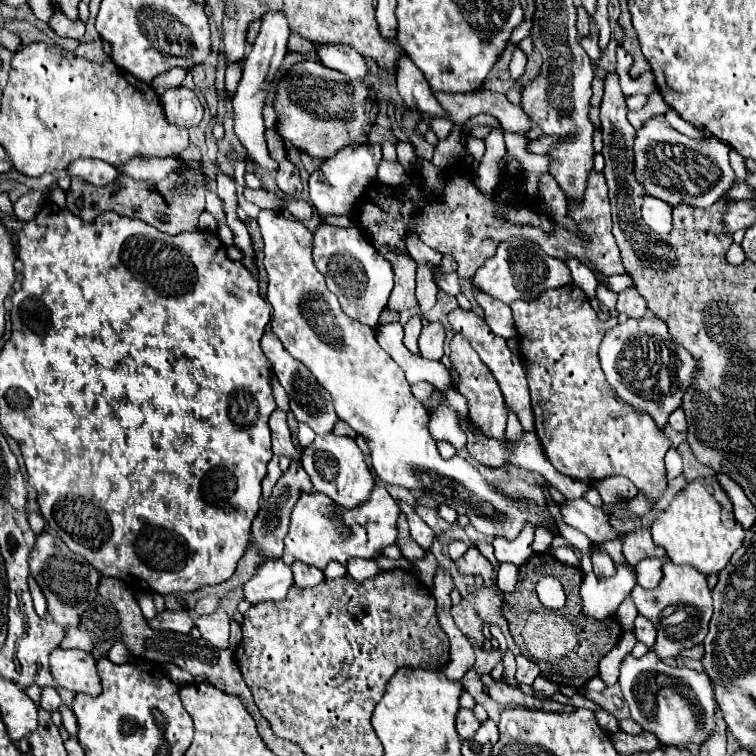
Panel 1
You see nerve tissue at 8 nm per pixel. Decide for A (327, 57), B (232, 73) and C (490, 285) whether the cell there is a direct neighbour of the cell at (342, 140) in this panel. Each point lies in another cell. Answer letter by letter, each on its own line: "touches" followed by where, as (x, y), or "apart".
A: touches (341, 73)
B: apart
C: apart

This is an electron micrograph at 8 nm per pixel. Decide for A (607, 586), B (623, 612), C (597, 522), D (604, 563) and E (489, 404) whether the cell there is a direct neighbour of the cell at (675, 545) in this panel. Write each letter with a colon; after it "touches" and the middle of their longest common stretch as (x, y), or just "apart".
A: apart
B: apart
C: apart
D: apart
E: apart

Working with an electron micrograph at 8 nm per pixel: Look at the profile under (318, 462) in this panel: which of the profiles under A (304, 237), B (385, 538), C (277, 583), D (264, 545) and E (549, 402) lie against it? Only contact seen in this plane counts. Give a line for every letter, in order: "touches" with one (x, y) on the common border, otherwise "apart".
A: touches (372, 470)
B: touches (341, 505)
C: apart
D: touches (307, 473)
E: apart

